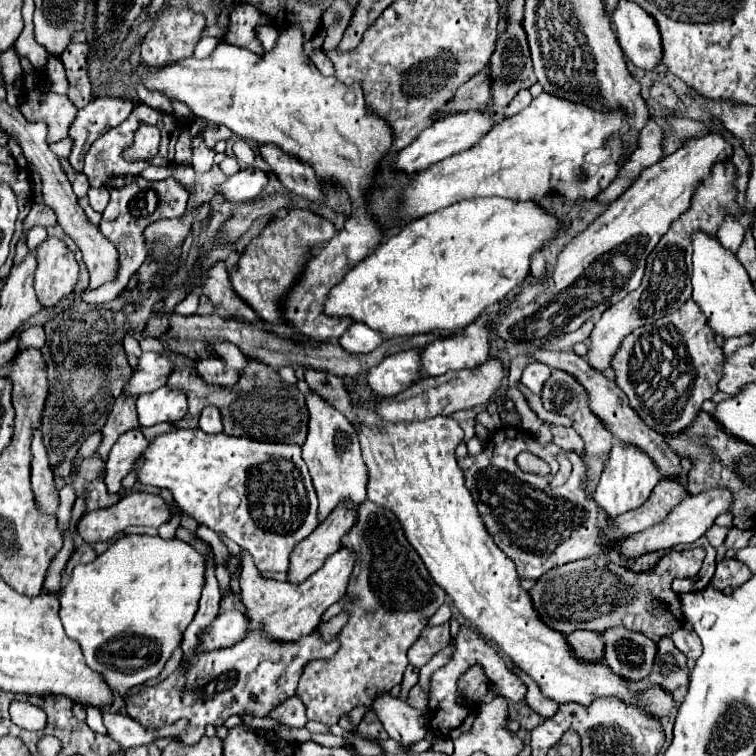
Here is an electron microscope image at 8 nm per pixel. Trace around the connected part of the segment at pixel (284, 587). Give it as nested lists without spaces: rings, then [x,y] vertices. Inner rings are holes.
[[[339,550],[331,554],[325,564],[313,572],[305,582],[301,584],[289,584],[289,582],[275,582],[275,580],[263,580],[257,572],[251,556],[243,552],[241,562],[241,596],[245,606],[245,616],[249,620],[247,630],[261,630],[265,638],[275,642],[297,642],[301,636],[311,634],[321,620],[321,614],[335,602],[339,602],[345,596],[349,570],[353,570],[355,556],[349,554],[349,550]]]

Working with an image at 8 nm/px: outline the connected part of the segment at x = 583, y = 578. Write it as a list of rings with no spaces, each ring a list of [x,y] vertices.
[[[703,548],[669,552],[653,570],[635,574],[625,566],[609,562],[605,554],[595,554],[545,572],[545,576],[535,582],[529,594],[539,618],[561,634],[569,634],[579,628],[605,632],[609,628],[623,626],[627,630],[645,634],[653,642],[659,642],[665,634],[671,634],[683,624],[679,610],[681,600],[671,590],[671,582],[675,578],[693,578],[701,570],[703,558]]]

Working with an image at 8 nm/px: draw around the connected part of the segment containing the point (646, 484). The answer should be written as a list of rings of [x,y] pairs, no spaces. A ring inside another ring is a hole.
[[[615,444],[605,462],[605,470],[593,500],[609,518],[615,518],[623,512],[639,508],[649,498],[651,490],[657,486],[659,480],[661,476],[657,476],[657,468],[653,468],[653,460],[649,460],[649,456],[645,456],[643,452],[637,452],[637,448]]]

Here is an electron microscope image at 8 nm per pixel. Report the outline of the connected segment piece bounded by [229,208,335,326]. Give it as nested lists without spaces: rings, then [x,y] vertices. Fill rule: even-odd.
[[[291,208],[283,218],[277,216],[269,220],[261,230],[261,234],[255,236],[245,246],[245,250],[239,256],[237,268],[229,274],[235,294],[243,302],[247,302],[261,320],[281,326],[281,318],[279,318],[281,304],[277,304],[277,300],[281,300],[281,296],[285,296],[285,292],[295,284],[305,260],[309,258],[305,256],[305,248],[321,246],[333,236],[335,236],[335,226],[307,208]]]

